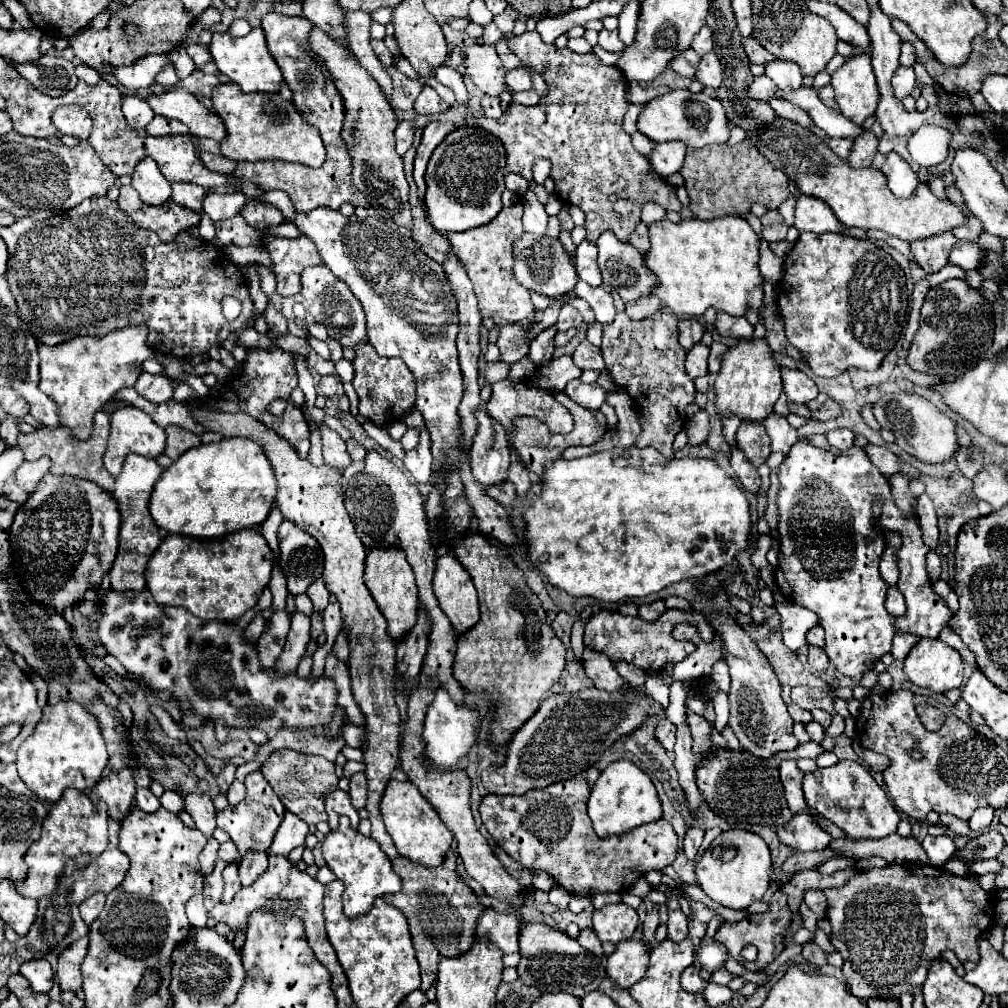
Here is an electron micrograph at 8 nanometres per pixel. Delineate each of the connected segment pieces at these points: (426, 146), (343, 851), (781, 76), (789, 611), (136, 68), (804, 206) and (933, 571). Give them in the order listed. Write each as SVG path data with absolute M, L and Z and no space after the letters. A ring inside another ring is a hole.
M429 122L425 128L423 128L423 136L421 136L421 144L417 148L417 154L415 154L415 170L413 170L413 178L417 182L417 188L419 188L419 198L423 200L423 194L425 194L425 180L423 180L423 174L425 174L425 168L427 168L427 162L433 154L433 150L443 142L443 138L453 132L457 128L457 124L453 122Z
M341 818L339 828L325 836L323 858L325 858L327 866L335 872L335 876L339 880L343 880L343 884L345 884L343 910L349 916L365 914L371 908L375 898L401 890L401 878L393 872L391 860L383 854L383 850L379 848L379 844L375 840L353 830L349 826L349 818Z
M783 60L767 62L765 76L769 76L781 90L795 90L801 86L801 80L803 80L797 64L783 62Z
M781 602L775 604L779 616L781 616L781 624L779 624L779 632L783 634L783 642L787 648L791 650L799 650L801 646L807 644L805 634L819 622L813 612L809 612L807 608L795 606L791 602Z
M145 56L133 66L115 68L109 78L127 90L143 90L149 88L155 82L155 76L169 64L173 64L169 56Z
M813 196L797 198L793 226L799 232L815 232L815 234L837 232L837 234L847 234L853 238L861 238L867 234L861 228L845 228L845 224L841 224L837 220L837 216L833 216L833 212L829 212L829 208L825 208L825 204L821 204L821 200L813 200Z
M929 552L927 554L927 572L929 578L935 582L941 574L941 566L939 566L939 556L935 552Z

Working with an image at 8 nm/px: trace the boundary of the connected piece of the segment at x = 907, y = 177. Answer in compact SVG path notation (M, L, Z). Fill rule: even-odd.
M887 154L887 160L883 164L883 174L887 176L889 190L899 198L911 198L921 184L917 172L909 168L909 164L899 154Z

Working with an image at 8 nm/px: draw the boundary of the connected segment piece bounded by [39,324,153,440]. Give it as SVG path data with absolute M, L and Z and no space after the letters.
M127 326L105 334L103 338L73 338L63 344L39 344L39 388L57 404L61 424L67 426L75 438L87 440L91 436L93 414L103 408L111 396L125 386L135 386L141 374L141 362L153 358L147 346L147 326Z

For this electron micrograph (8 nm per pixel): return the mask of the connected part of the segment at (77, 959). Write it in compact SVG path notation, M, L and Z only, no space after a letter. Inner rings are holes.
M81 938L73 942L61 956L57 964L57 978L61 990L71 990L77 992L81 990L83 976L81 976L81 962L87 954L87 938Z

